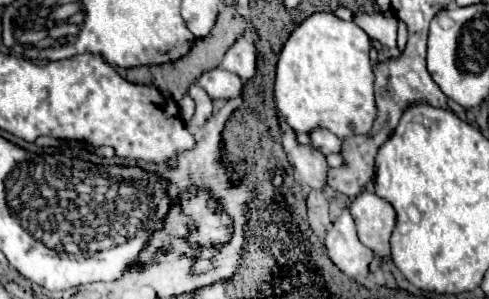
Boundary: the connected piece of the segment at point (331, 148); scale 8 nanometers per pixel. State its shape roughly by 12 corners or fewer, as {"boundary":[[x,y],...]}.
{"boundary":[[318,128],[310,134],[312,146],[324,156],[338,154],[342,140],[330,130]]}

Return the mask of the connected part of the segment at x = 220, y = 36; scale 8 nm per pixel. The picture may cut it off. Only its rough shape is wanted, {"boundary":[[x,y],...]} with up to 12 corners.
{"boundary":[[218,14],[212,32],[184,58],[164,66],[128,68],[126,78],[154,84],[174,100],[200,74],[214,70],[250,22]]}

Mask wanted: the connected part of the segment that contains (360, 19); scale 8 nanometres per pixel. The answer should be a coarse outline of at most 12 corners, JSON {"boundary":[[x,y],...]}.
{"boundary":[[356,12],[354,20],[370,38],[396,48],[398,20],[380,12]]}

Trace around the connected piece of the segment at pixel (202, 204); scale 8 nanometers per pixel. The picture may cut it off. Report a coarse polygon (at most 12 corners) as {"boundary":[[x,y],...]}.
{"boundary":[[188,192],[192,242],[210,246],[226,238],[226,216],[210,210],[204,192]]}

